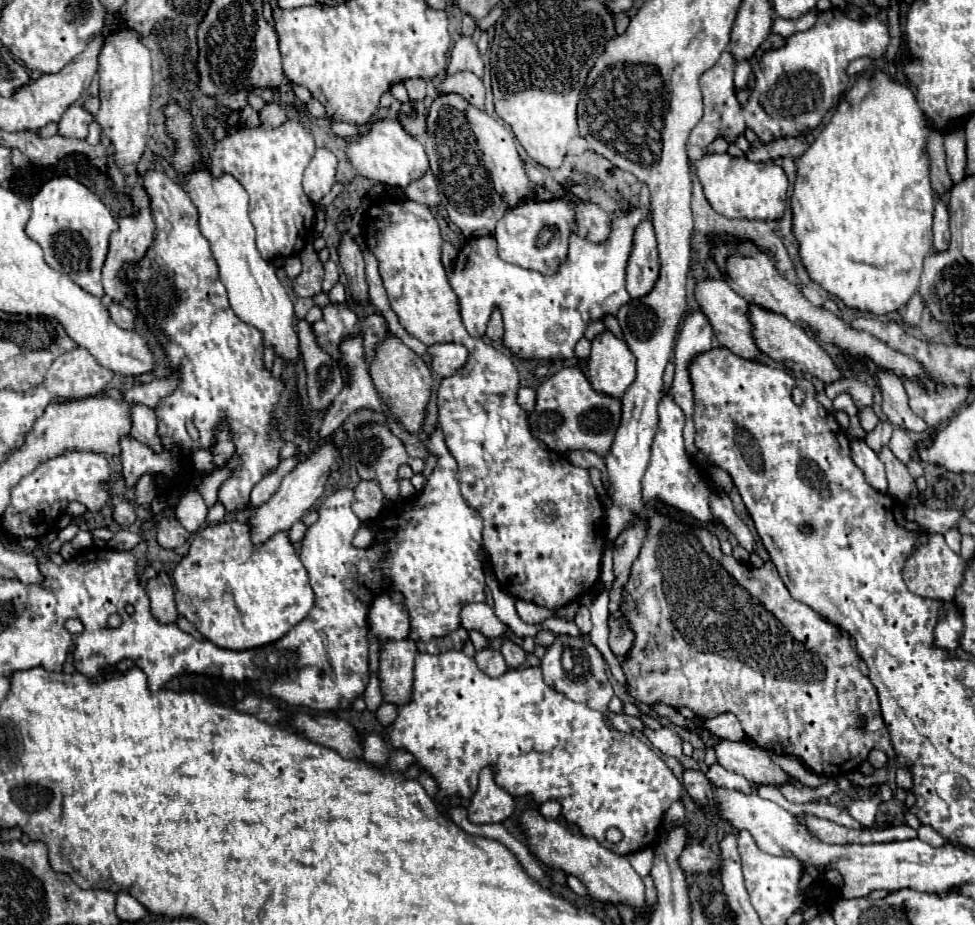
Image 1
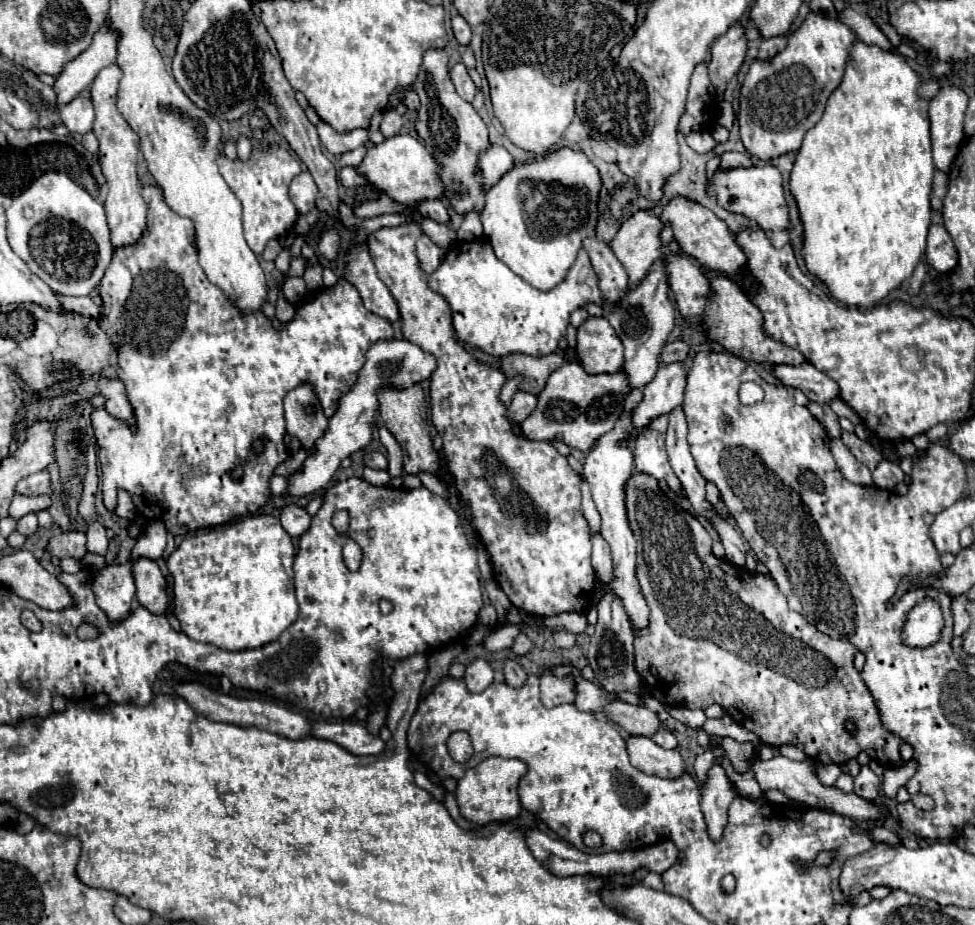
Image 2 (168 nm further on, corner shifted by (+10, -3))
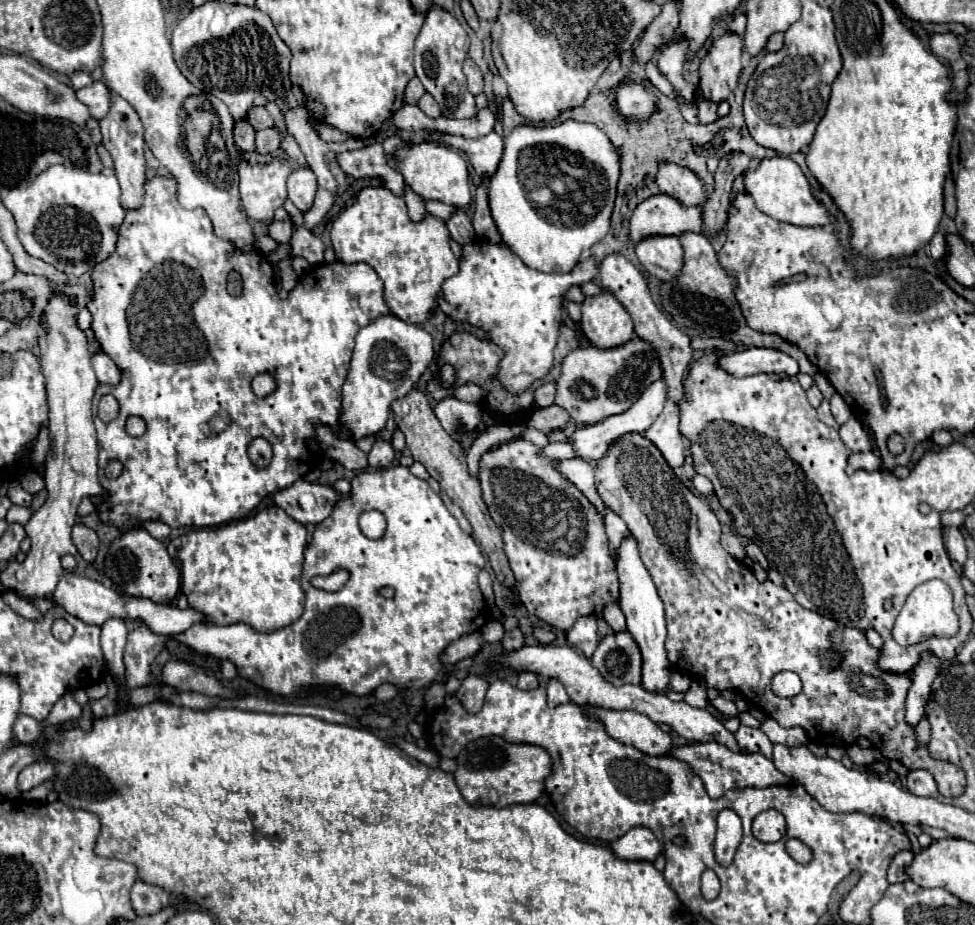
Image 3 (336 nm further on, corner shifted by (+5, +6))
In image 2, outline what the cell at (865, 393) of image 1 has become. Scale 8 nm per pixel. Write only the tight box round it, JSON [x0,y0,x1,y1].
[773,363,839,407]

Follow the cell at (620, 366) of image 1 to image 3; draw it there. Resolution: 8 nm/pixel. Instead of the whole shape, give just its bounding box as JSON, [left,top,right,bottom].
[582,290,634,346]

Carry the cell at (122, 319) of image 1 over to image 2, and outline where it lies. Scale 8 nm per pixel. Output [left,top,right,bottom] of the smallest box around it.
[59,295,103,319]

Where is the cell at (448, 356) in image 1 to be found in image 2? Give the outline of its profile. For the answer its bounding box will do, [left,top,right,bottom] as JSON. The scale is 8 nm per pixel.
[285,339,437,497]

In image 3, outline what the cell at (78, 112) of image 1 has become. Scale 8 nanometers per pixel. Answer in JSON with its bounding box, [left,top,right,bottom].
[76,82,112,120]

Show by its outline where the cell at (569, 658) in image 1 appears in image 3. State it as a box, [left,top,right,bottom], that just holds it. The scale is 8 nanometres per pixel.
[546,680,570,706]

